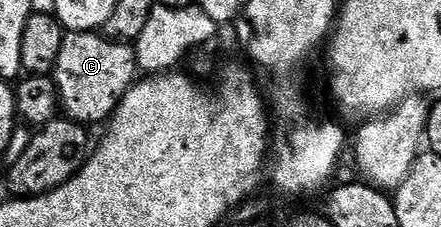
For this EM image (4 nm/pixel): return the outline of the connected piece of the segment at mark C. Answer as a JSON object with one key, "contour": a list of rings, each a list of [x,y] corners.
{"contour":[[[93,31],[90,33],[65,32],[62,39],[61,51],[54,70],[56,90],[60,92],[60,103],[67,120],[77,121],[79,125],[93,127],[101,121],[107,122],[115,113],[121,97],[127,89],[132,88],[138,77],[138,66],[136,63],[136,50],[131,44],[122,41],[112,41],[105,37],[103,32]]]}

